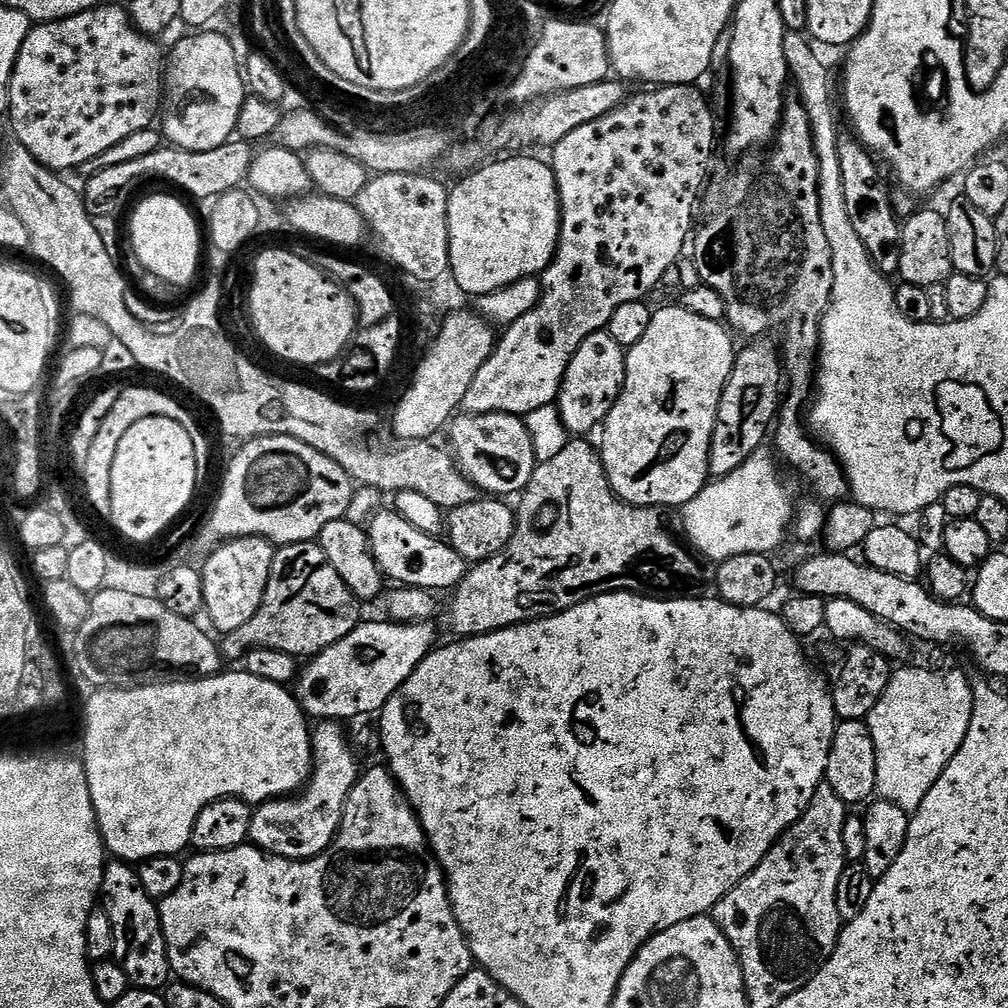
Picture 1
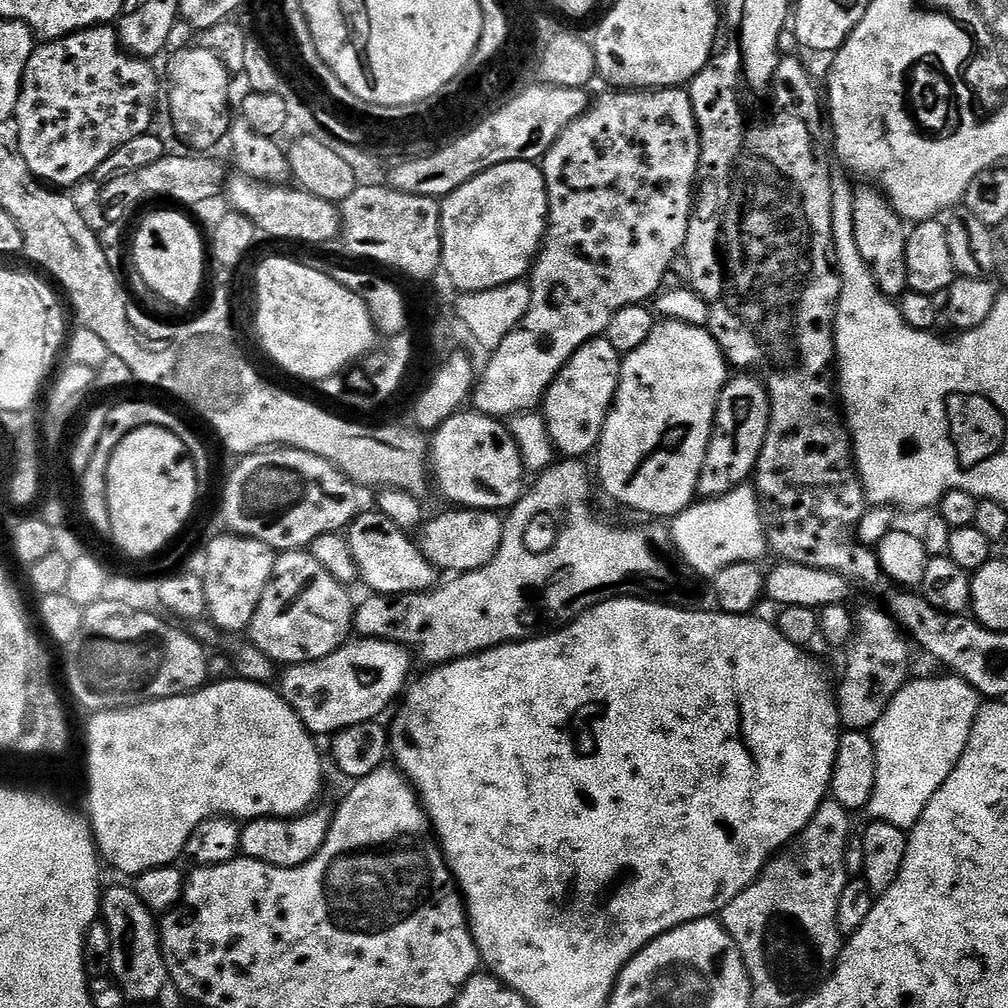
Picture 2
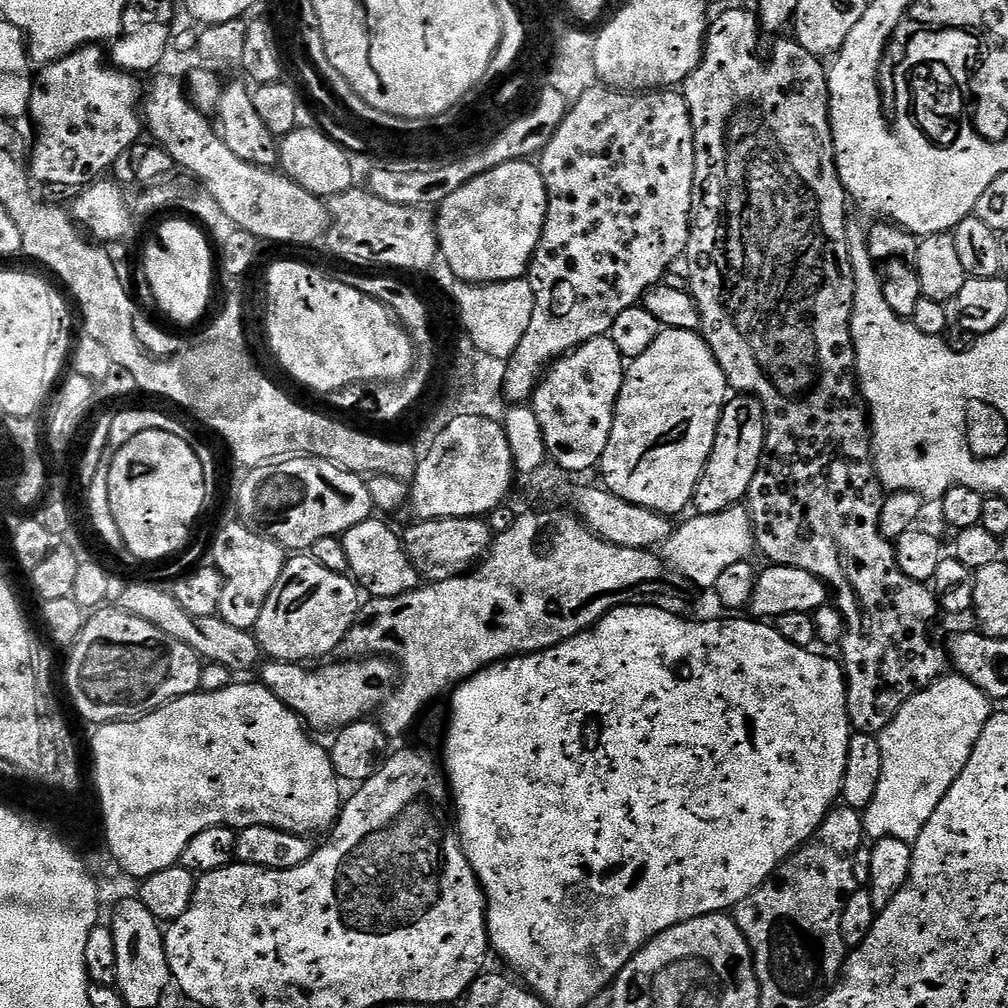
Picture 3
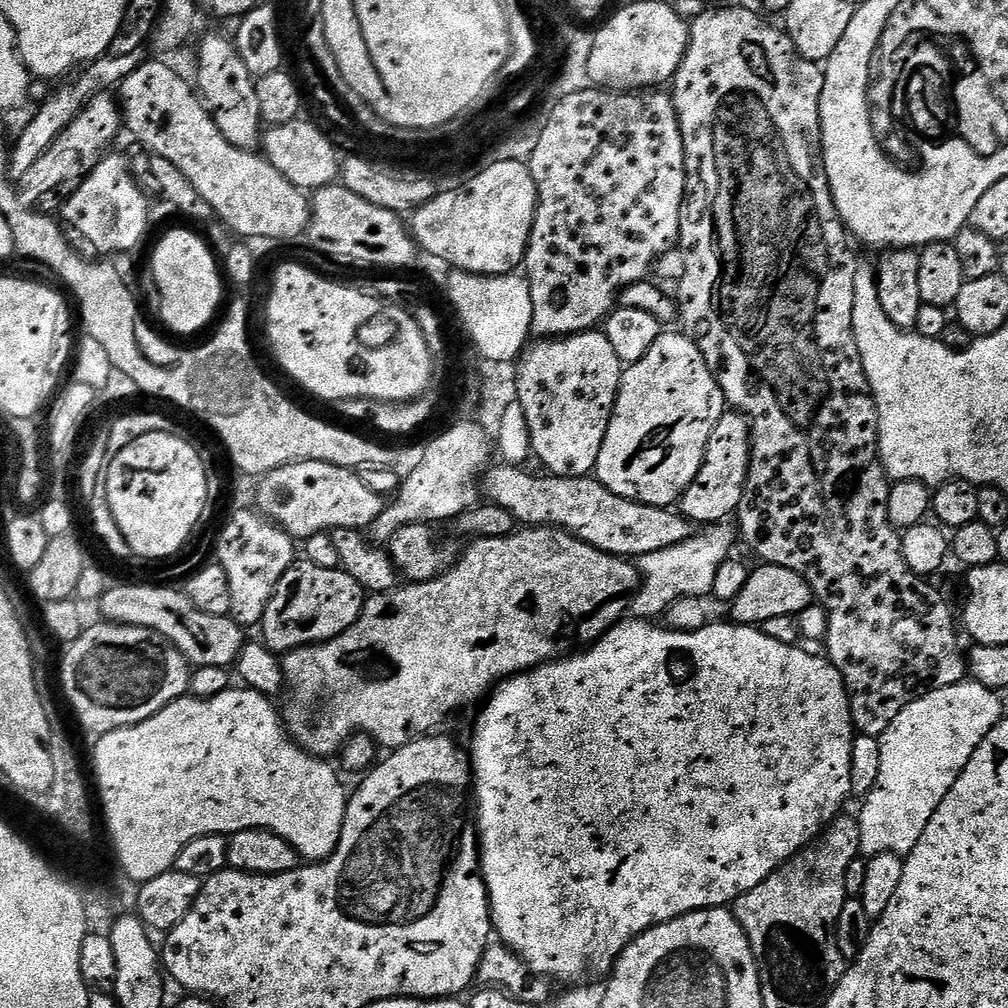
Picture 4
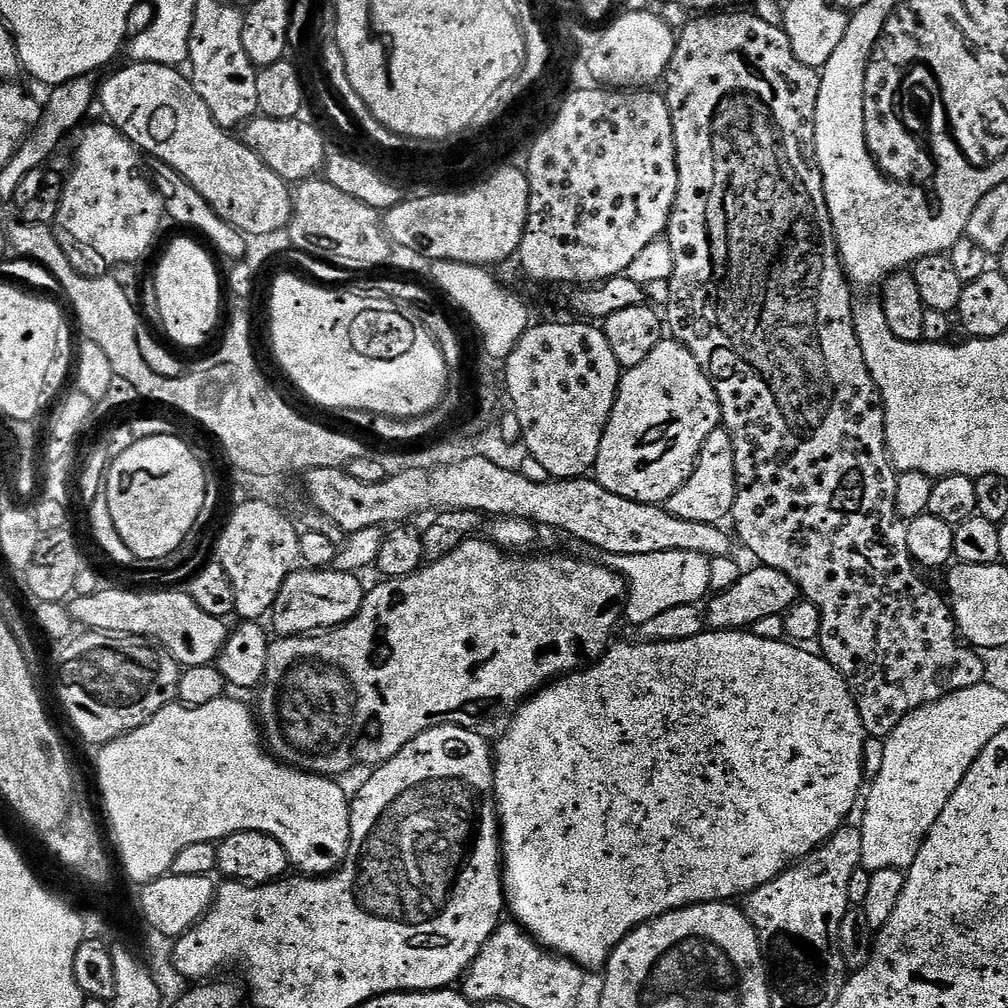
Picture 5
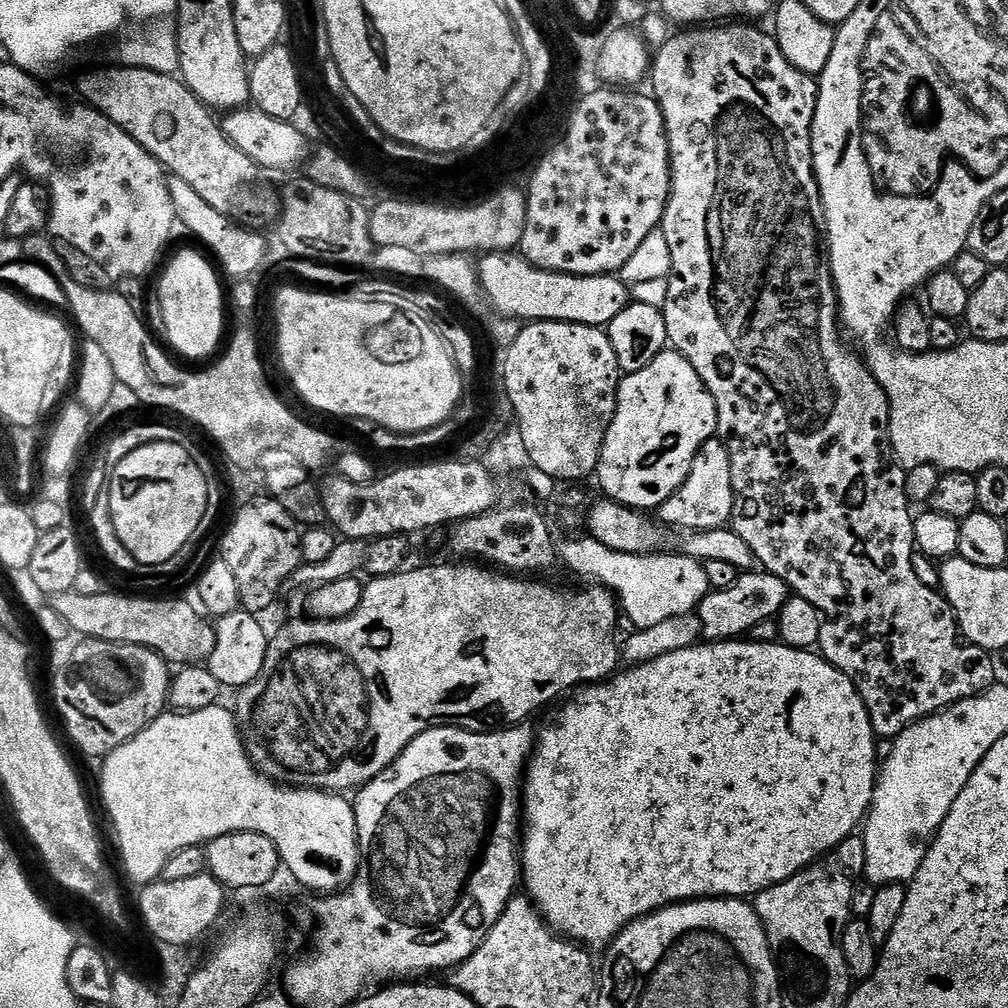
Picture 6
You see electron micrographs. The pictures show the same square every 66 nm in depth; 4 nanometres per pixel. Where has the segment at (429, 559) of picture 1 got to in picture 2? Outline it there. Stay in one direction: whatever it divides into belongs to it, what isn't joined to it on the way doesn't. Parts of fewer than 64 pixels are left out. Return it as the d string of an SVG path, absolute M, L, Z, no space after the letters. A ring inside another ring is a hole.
M378 510L361 511L346 532L348 545L356 555L358 576L378 596L408 596L411 592L427 592L437 587L438 569L425 558L419 543L409 533L403 532L386 514Z

